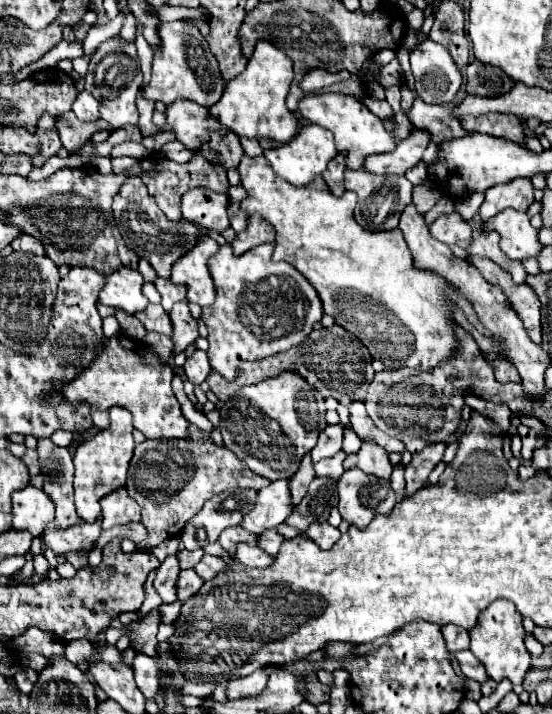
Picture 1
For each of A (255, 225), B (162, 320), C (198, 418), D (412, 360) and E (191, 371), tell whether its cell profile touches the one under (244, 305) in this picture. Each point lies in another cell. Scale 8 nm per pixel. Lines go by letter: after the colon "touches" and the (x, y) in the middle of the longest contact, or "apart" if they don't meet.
A: touches (248, 249)
B: apart
C: apart
D: touches (302, 274)
E: touches (209, 360)

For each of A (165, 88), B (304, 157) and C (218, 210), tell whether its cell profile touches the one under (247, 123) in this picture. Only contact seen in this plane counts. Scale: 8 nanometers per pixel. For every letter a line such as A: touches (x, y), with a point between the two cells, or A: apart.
A: touches (220, 97)
B: touches (291, 138)
C: apart

